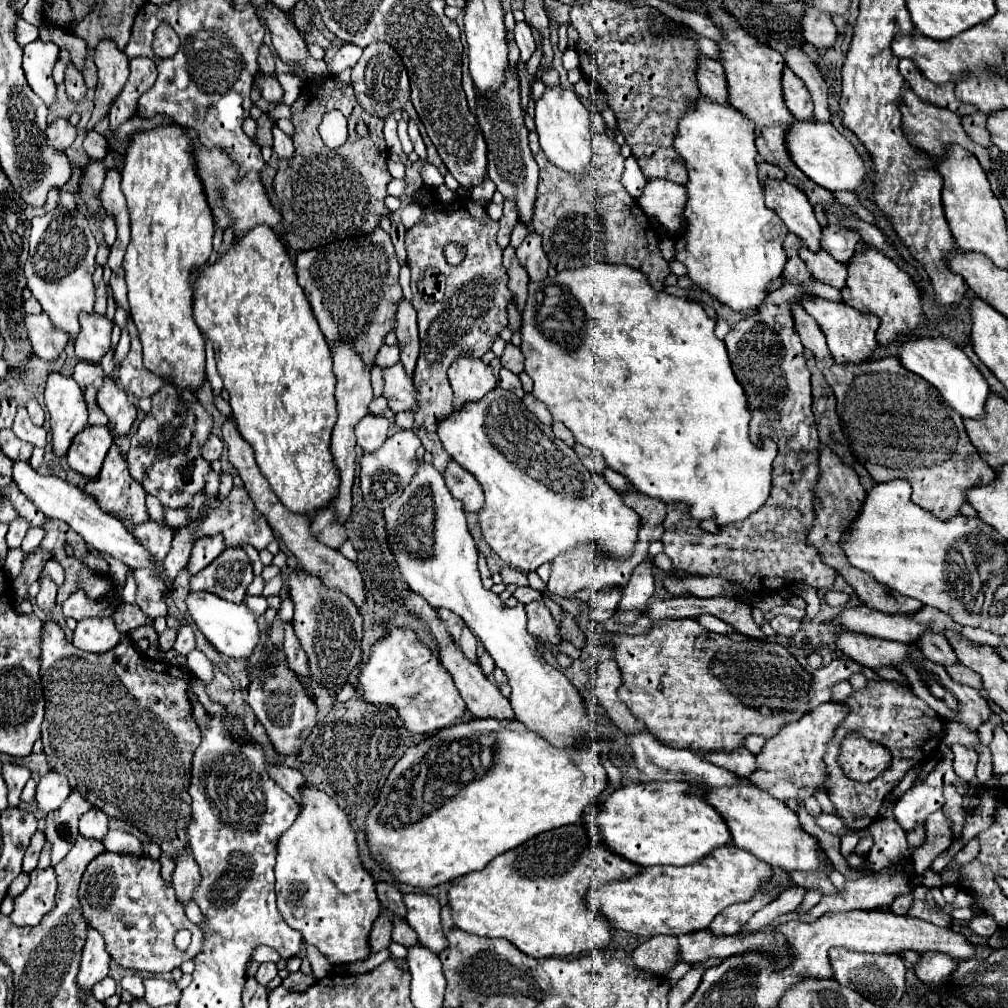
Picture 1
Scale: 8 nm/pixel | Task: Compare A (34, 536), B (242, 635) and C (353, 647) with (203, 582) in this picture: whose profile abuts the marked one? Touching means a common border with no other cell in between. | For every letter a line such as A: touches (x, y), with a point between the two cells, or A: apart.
A: apart
B: touches (217, 596)
C: apart

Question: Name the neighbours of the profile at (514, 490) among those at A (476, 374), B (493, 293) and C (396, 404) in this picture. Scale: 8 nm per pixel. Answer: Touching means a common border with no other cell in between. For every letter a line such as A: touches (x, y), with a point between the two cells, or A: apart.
A: touches (475, 399)
B: touches (437, 435)
C: apart

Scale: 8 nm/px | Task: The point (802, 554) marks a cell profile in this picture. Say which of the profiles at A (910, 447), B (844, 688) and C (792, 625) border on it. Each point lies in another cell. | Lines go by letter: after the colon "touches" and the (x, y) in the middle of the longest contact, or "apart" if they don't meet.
A: touches (793, 321)
B: apart
C: apart

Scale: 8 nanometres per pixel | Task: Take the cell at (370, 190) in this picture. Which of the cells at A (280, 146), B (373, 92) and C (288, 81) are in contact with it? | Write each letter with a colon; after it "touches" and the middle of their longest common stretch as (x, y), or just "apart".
A: touches (293, 151)
B: touches (361, 106)
C: touches (298, 93)

